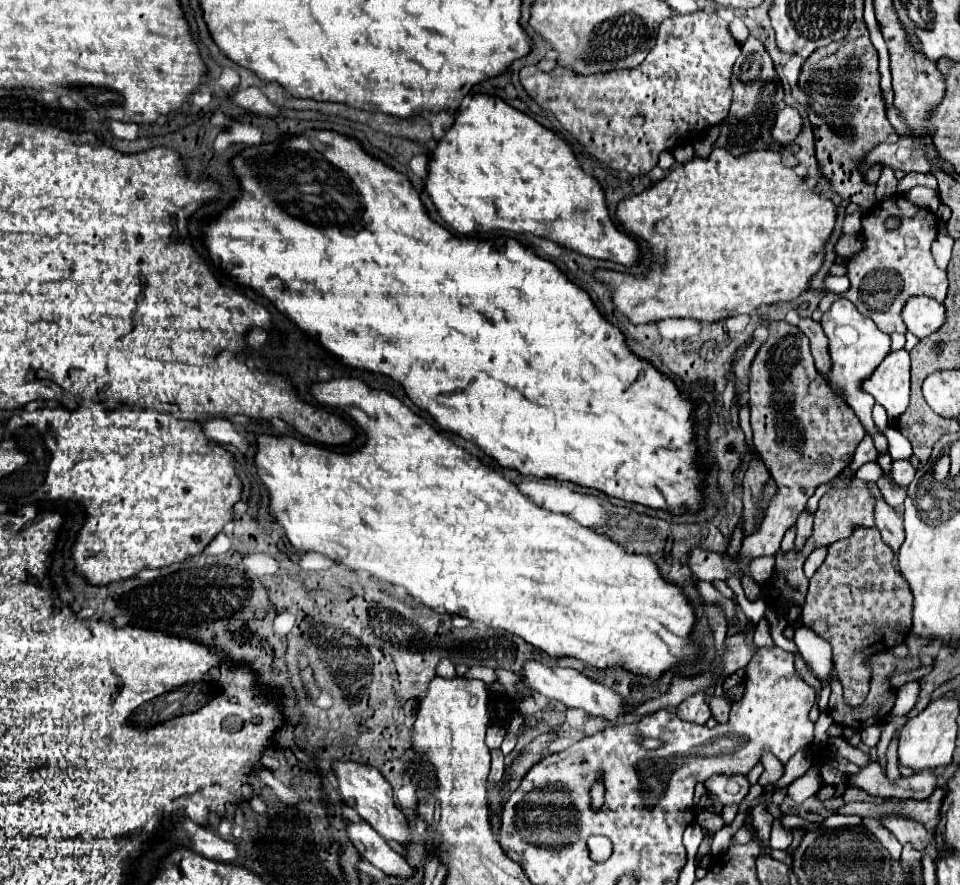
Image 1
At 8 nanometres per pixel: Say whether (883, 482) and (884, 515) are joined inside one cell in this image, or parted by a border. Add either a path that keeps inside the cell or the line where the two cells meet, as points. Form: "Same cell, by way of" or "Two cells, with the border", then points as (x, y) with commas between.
Two cells, with the border (877, 483), (877, 486), (879, 487), (886, 503), (888, 503), (890, 507), (893, 507), (895, 509)

